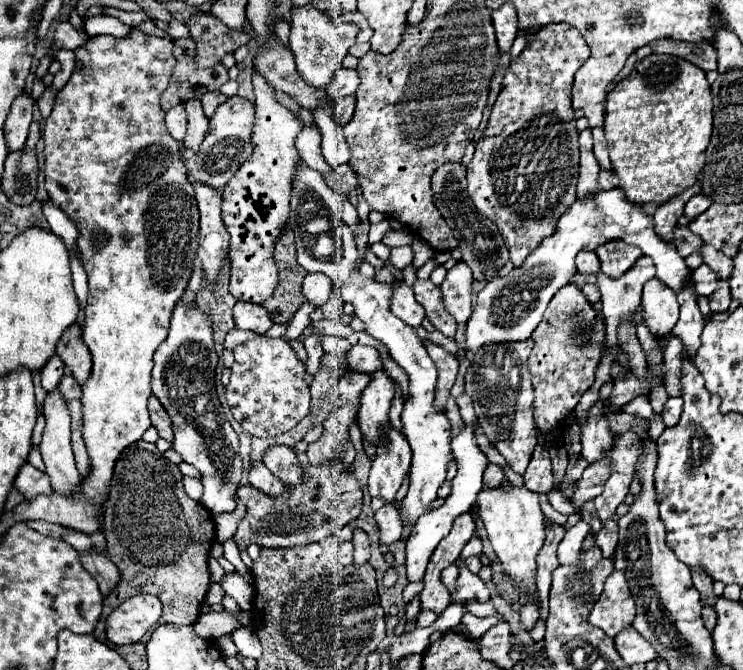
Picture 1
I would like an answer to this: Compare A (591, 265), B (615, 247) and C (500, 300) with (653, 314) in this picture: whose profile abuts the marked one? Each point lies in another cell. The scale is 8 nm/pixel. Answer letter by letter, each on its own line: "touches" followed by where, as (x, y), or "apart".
A: apart
B: apart
C: touches (664, 283)

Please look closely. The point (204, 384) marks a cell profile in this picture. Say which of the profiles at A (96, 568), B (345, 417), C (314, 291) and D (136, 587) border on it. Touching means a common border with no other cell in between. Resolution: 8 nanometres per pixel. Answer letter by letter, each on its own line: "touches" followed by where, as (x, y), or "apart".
A: apart
B: apart
C: apart
D: touches (205, 508)

